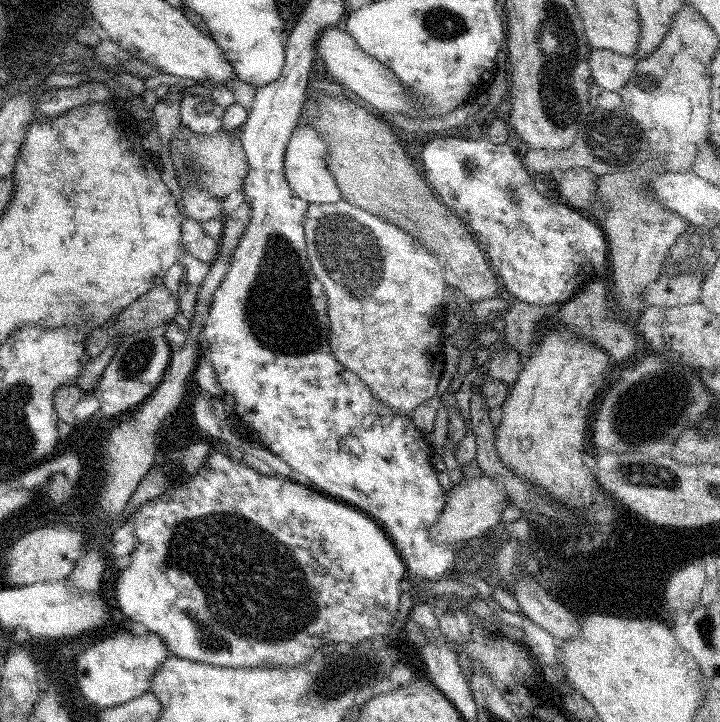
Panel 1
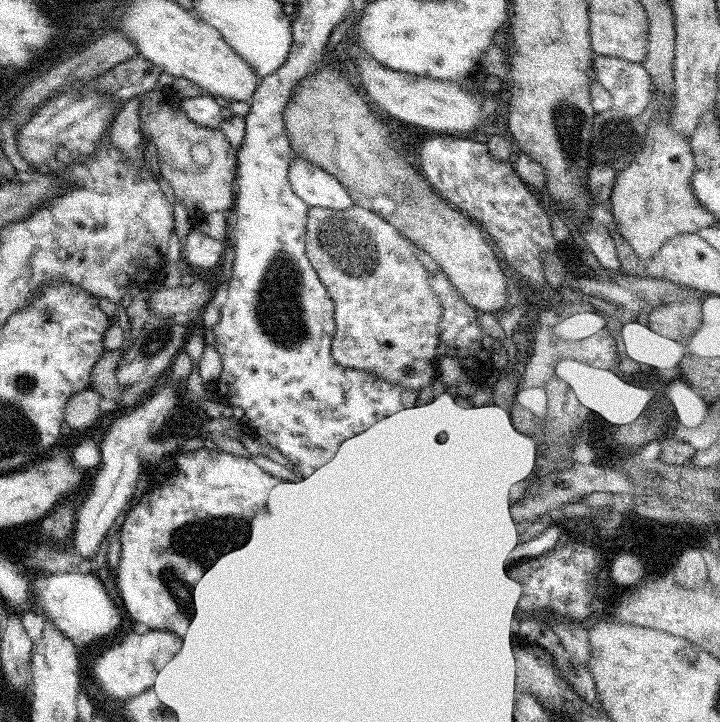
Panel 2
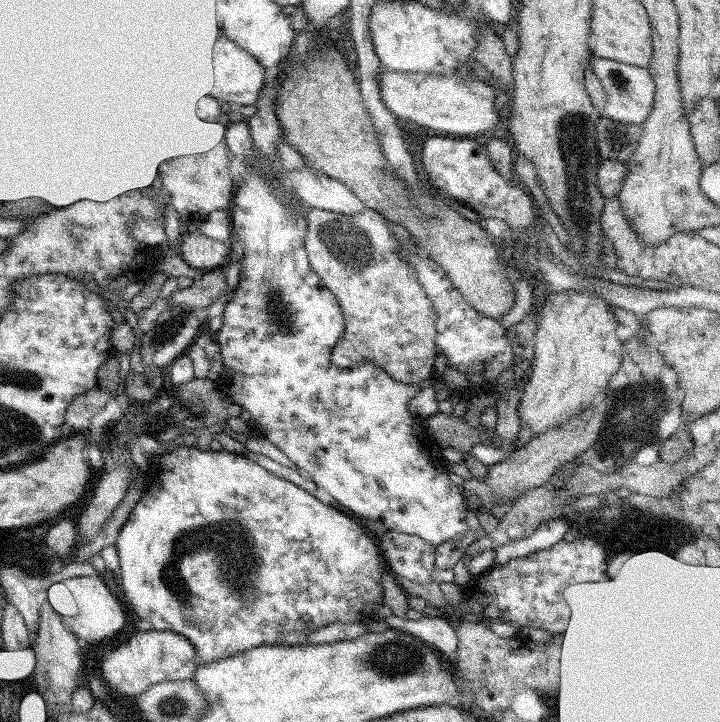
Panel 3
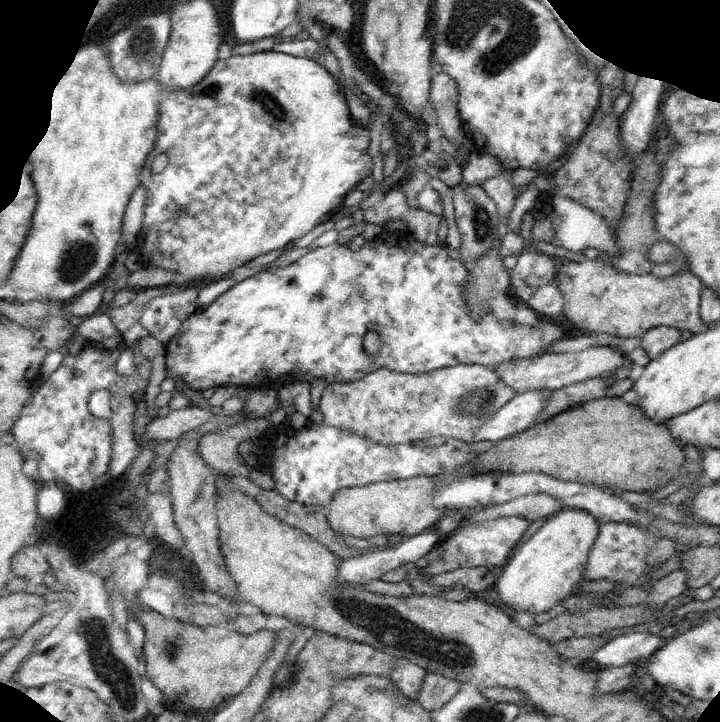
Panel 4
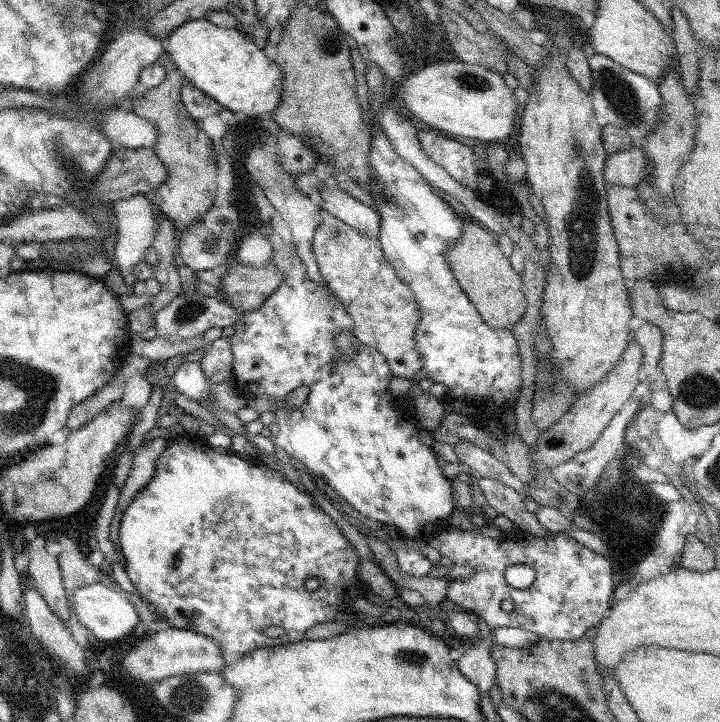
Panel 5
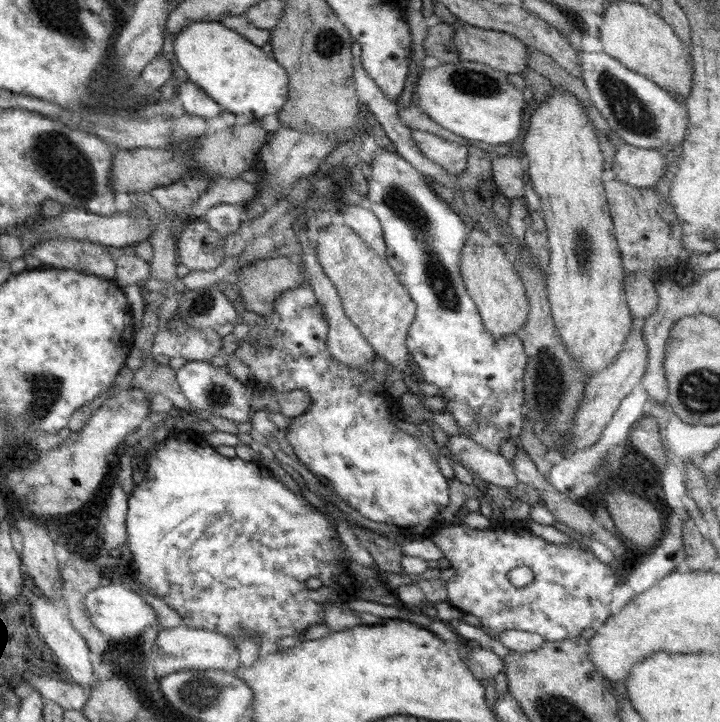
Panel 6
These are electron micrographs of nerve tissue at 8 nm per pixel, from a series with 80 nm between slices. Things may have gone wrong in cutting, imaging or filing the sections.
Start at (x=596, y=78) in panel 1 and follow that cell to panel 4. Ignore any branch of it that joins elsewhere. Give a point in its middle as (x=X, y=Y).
(x=468, y=721)

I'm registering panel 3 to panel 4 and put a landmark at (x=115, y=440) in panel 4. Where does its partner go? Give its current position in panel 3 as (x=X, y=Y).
(x=544, y=541)

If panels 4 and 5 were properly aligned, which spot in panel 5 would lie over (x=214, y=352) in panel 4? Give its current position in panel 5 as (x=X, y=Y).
(x=420, y=494)

